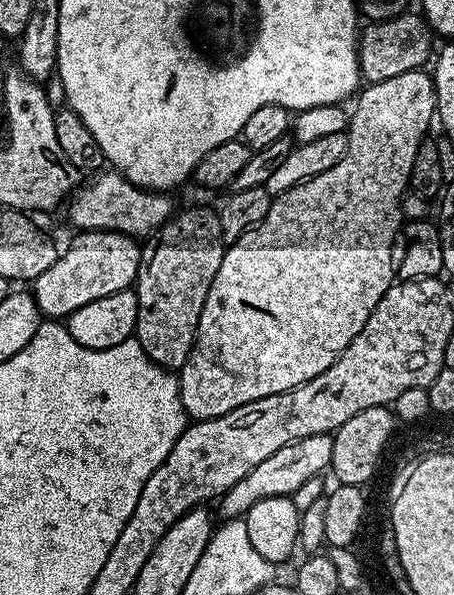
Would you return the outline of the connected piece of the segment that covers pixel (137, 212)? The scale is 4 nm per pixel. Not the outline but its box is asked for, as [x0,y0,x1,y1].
[68,170,175,238]

